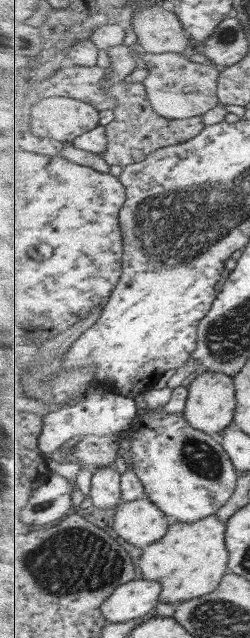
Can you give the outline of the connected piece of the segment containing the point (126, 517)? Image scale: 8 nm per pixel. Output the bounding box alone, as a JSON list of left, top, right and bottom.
[113,496,172,549]

